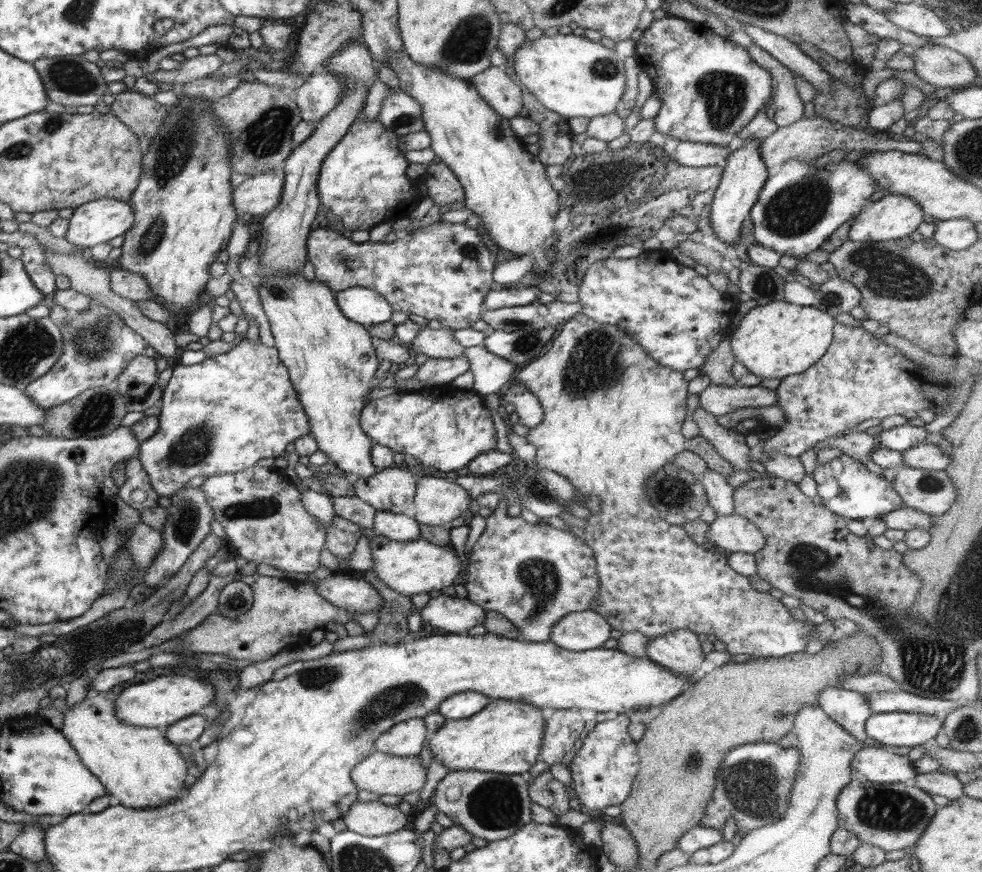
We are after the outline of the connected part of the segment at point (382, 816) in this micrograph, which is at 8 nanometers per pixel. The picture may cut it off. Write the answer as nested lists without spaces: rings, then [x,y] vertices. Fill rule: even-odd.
[[[356,801],[342,815],[347,829],[362,836],[377,837],[406,829],[411,821],[408,816],[394,807],[380,801]]]

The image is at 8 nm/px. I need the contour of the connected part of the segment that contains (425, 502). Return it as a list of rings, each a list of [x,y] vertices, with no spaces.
[[[437,474],[417,480],[414,495],[414,520],[428,526],[449,526],[451,520],[467,516],[472,498],[466,490]]]

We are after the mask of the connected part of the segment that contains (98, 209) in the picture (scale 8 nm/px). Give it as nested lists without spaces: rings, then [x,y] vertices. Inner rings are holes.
[[[98,199],[74,209],[68,220],[68,232],[63,237],[77,248],[89,250],[129,233],[135,222],[135,208],[129,202]]]

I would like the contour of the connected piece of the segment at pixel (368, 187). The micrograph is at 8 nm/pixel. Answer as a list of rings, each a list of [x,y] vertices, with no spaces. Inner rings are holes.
[[[360,116],[322,162],[317,184],[319,201],[322,206],[338,215],[343,226],[351,232],[369,231],[384,222],[394,223],[408,218],[425,198],[424,192],[422,194],[418,192],[419,181],[411,180],[407,176],[406,171],[410,162],[405,154],[400,152],[399,140],[400,136],[384,128],[378,119],[368,120]]]

